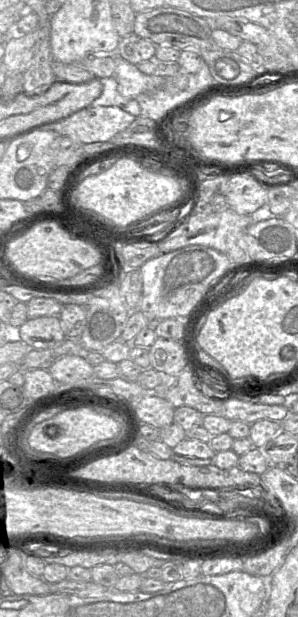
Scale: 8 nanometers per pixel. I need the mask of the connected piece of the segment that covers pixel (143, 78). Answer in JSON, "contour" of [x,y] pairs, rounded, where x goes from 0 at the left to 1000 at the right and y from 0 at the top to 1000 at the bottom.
{"contour":[[[389,83],[389,110],[379,122],[396,136],[396,149],[426,160],[456,160],[487,152],[547,147],[557,143],[557,126],[523,122],[490,122],[403,91]]]}

